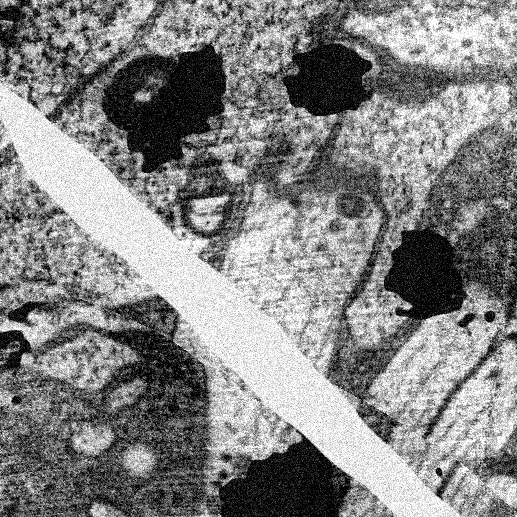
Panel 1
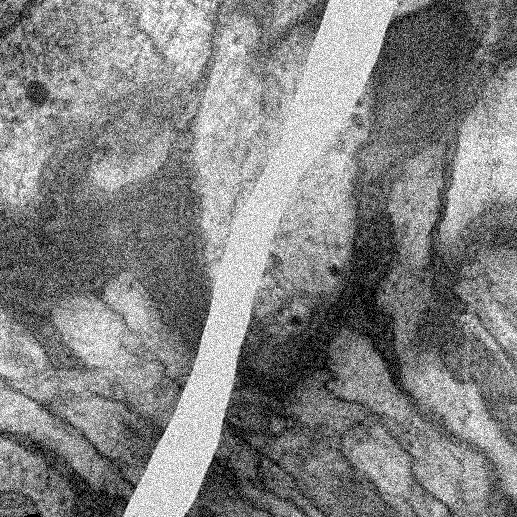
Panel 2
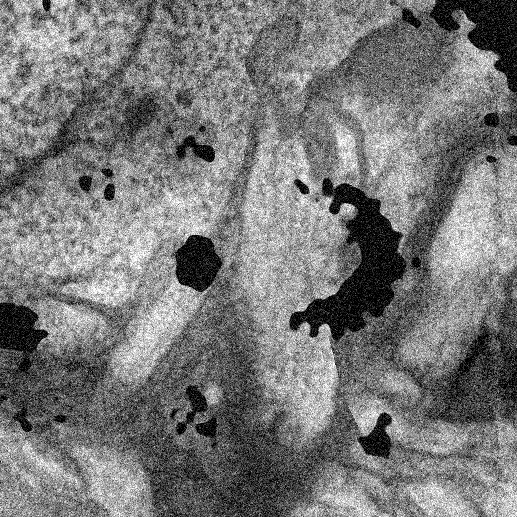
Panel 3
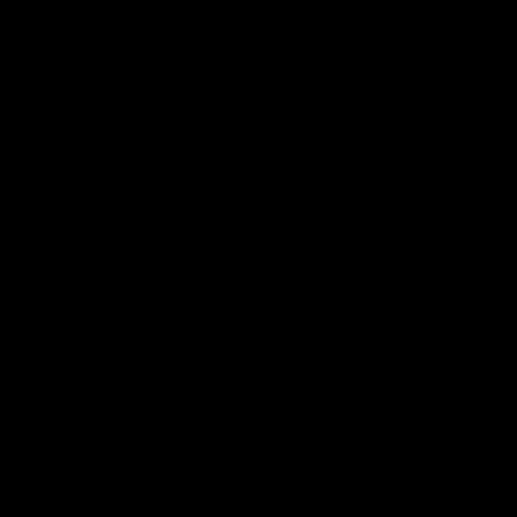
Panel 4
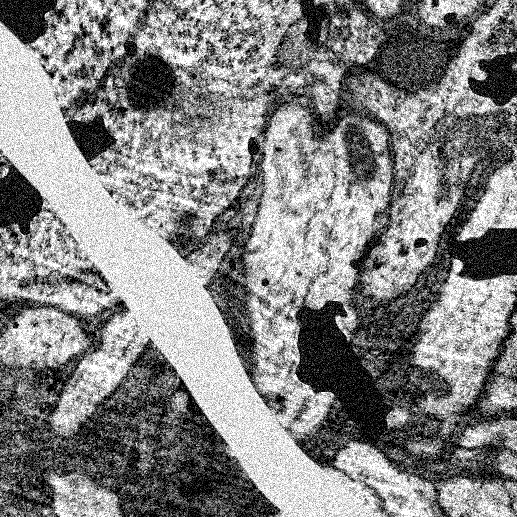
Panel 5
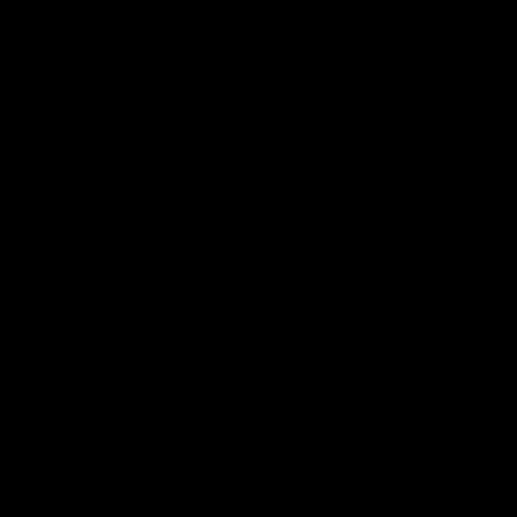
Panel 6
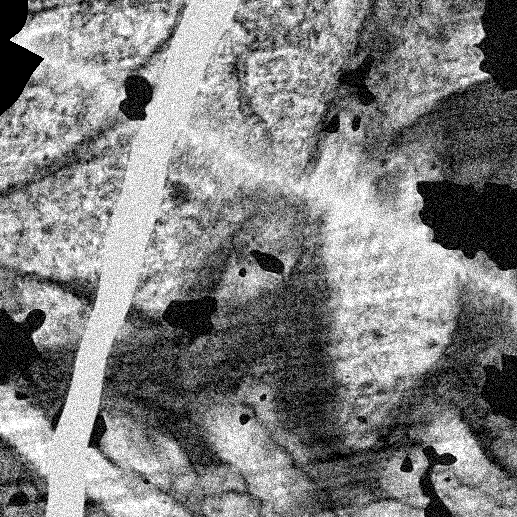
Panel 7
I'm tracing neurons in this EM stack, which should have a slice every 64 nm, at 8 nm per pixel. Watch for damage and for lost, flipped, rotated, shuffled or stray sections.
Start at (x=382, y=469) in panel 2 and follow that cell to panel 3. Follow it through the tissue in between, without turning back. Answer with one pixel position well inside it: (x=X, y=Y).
(x=444, y=500)

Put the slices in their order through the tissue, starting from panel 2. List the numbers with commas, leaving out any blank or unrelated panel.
2, 7, 3, 5, 1

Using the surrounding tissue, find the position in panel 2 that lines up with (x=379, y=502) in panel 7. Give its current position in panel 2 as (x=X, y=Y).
(x=292, y=431)

